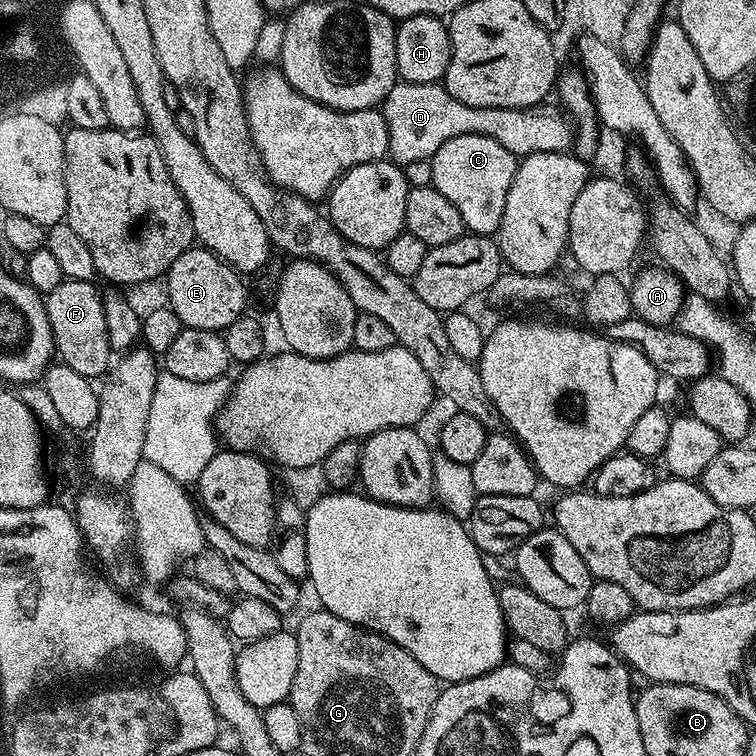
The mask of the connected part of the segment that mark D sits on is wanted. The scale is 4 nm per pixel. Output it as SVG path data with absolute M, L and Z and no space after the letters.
M398 82L390 94L386 94L382 111L388 131L388 156L401 166L431 160L438 146L446 146L450 138L458 138L462 134L482 134L486 138L494 138L494 142L506 146L506 150L518 158L530 154L566 152L574 144L573 121L555 103L545 102L534 108L466 106L466 102L458 102L458 98L454 98L454 94L450 94L440 82Z

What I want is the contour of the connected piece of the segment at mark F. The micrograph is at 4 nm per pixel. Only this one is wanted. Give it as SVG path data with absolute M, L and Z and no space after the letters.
M66 278L55 290L50 290L43 297L46 306L46 318L50 318L52 346L59 363L70 367L75 373L95 381L96 376L103 377L114 363L114 353L110 346L110 334L106 334L106 310L101 289L96 289L88 280Z

